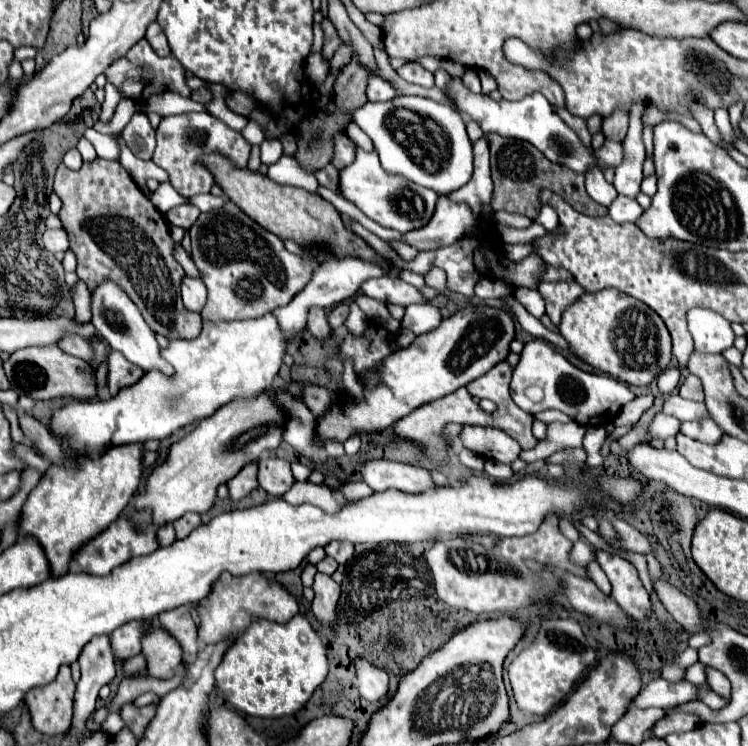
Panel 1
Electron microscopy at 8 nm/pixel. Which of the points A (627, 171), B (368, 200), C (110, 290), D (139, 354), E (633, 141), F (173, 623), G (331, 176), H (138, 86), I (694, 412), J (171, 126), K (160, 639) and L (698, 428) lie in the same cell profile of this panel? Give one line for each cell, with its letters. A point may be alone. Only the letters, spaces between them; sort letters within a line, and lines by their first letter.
A E
B
C D
F
G
H
I
J
K
L

